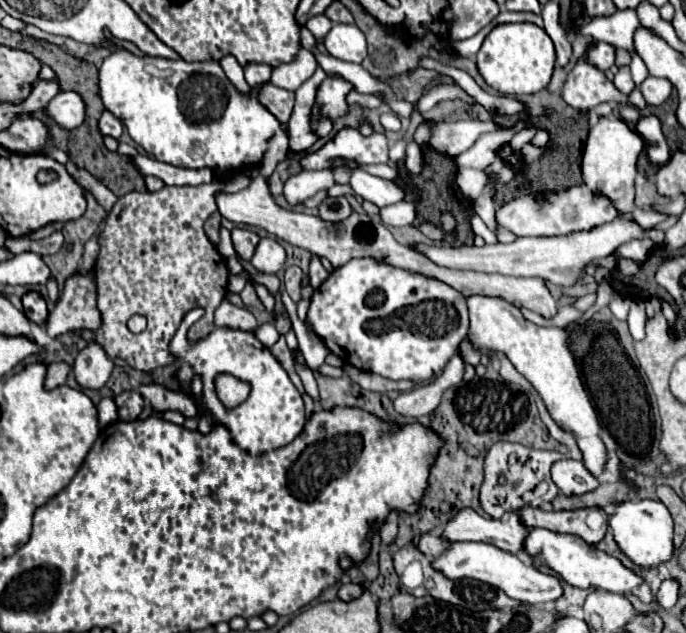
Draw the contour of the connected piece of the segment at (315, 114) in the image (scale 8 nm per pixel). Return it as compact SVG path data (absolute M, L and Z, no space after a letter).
M325 78L315 94L315 102L311 108L311 130L317 130L319 122L323 118L337 120L341 116L347 116L349 106L345 96L353 90L353 86L345 80L337 78Z

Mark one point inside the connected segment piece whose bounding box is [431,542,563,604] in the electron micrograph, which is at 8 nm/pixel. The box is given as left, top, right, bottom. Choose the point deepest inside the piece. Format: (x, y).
(519, 580)

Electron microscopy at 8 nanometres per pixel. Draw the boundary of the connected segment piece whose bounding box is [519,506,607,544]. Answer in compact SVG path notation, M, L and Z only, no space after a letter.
M527 506L527 508L519 510L519 520L525 526L539 526L539 528L547 528L551 532L575 534L575 536L583 538L587 544L597 544L605 536L607 520L599 528L593 528L593 526L589 526L589 520L587 520L589 514L591 514L591 508L555 512L555 510Z

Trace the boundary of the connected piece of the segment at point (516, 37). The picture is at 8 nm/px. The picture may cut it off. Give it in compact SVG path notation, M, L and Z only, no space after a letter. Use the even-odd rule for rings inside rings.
M501 24L485 38L477 52L477 70L501 94L535 94L547 88L555 66L555 48L547 32L535 24Z

